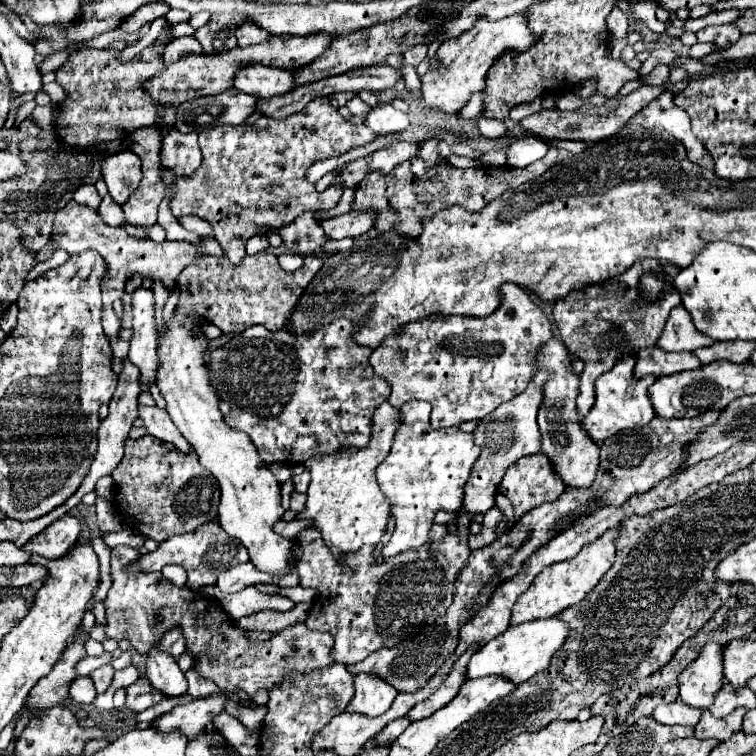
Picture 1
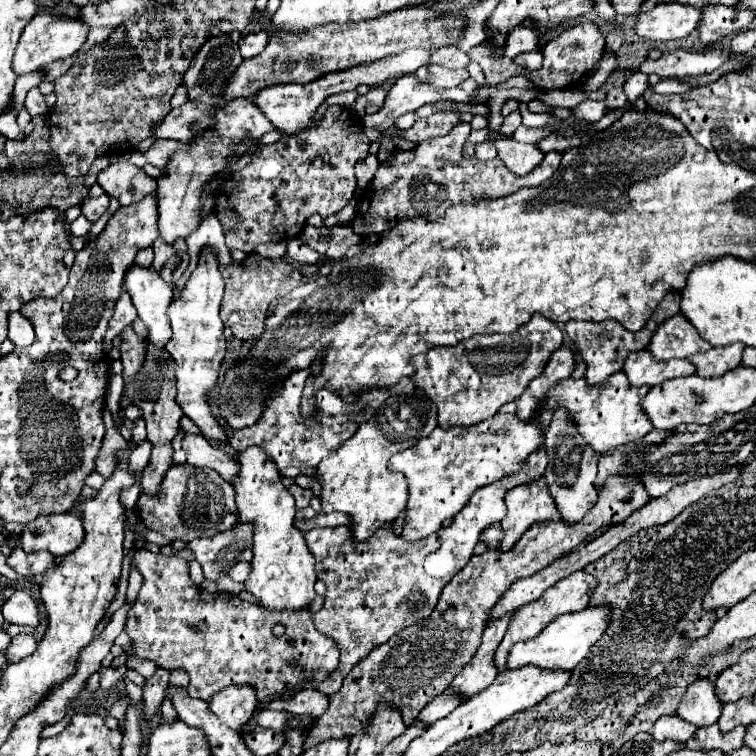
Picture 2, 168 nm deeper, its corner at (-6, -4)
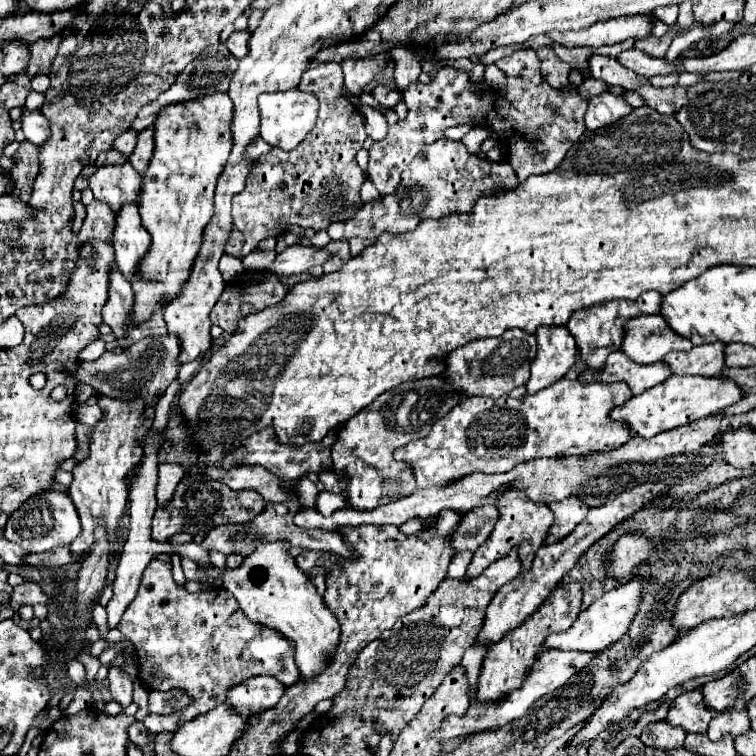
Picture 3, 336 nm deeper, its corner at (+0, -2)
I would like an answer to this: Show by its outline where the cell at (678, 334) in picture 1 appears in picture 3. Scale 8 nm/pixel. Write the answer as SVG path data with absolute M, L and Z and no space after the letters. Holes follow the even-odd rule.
M641 314L625 324L621 352L637 364L655 364L673 350L691 350L687 338L679 338L659 314Z

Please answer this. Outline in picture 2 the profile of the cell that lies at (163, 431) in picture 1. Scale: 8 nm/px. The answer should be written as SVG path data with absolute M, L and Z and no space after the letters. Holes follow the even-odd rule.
M187 434L183 442L183 450L187 454L187 464L195 468L213 468L217 470L227 482L237 474L237 462L229 458L225 452L219 452L213 448L203 436L199 434L189 434L189 444L187 444Z

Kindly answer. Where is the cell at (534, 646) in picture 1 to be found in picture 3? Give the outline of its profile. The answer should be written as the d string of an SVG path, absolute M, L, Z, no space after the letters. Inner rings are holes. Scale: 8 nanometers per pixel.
M635 578L625 586L617 586L617 588L609 590L607 594L597 598L587 610L583 610L577 616L571 630L567 630L563 634L551 634L545 640L545 646L547 648L561 648L561 650L577 650L577 652L597 652L597 650L605 650L607 646L615 644L619 638L623 638L623 634L627 634L635 614L639 612L641 588L643 588L645 580L647 578Z

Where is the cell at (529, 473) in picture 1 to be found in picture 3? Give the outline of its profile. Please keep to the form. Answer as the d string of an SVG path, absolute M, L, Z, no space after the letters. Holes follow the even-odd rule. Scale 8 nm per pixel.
M507 490L501 496L501 500L497 502L497 508L501 512L501 518L495 524L495 530L491 532L491 538L487 538L487 542L483 542L483 546L479 546L479 550L473 554L471 564L469 564L469 568L465 572L465 578L463 578L465 582L471 582L479 574L483 574L483 570L489 564L497 562L499 558L505 558L513 548L517 548L517 552L519 552L521 574L525 574L531 568L531 562L533 562L535 552L543 546L545 534L547 534L547 530L551 528L551 522L553 522L553 514L547 508L547 504L531 502L525 494L519 494L519 490Z

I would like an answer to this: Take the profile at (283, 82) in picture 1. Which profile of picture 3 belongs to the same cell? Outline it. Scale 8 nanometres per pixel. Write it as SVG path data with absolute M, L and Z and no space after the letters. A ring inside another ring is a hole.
M287 90L287 92L273 92L259 96L259 114L261 114L261 138L269 146L277 146L281 150L293 150L303 142L303 138L313 130L317 120L319 102L313 94L301 90Z

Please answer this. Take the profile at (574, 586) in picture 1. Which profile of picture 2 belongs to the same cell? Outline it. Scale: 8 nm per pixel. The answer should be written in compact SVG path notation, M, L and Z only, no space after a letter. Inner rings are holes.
M581 570L581 572L573 572L573 576L567 576L565 580L559 580L553 588L547 588L543 592L543 596L533 602L533 604L525 604L521 606L517 612L513 612L513 620L509 620L509 632L505 632L505 640L499 644L497 648L497 656L495 656L495 664L499 670L505 670L505 662L507 662L507 654L511 650L513 644L521 642L521 640L529 640L533 636L537 636L553 618L561 616L561 614L569 614L569 612L581 612L589 606L589 596L597 586L597 578L591 576L589 572Z

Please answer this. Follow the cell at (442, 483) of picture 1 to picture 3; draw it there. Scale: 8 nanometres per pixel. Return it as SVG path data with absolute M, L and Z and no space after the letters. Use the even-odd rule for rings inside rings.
M561 378L559 382L547 386L547 390L539 390L539 394L525 394L521 398L511 398L505 394L503 398L467 398L459 406L451 410L445 418L441 418L433 430L421 438L413 440L407 446L401 446L395 452L397 460L405 460L413 466L413 474L419 488L429 486L445 486L453 480L473 474L473 472L507 472L521 462L529 462L543 456L589 456L595 452L607 452L623 446L629 440L629 430L621 422L613 422L609 412L631 398L631 390L625 382L595 382L595 384L581 384L577 380Z

